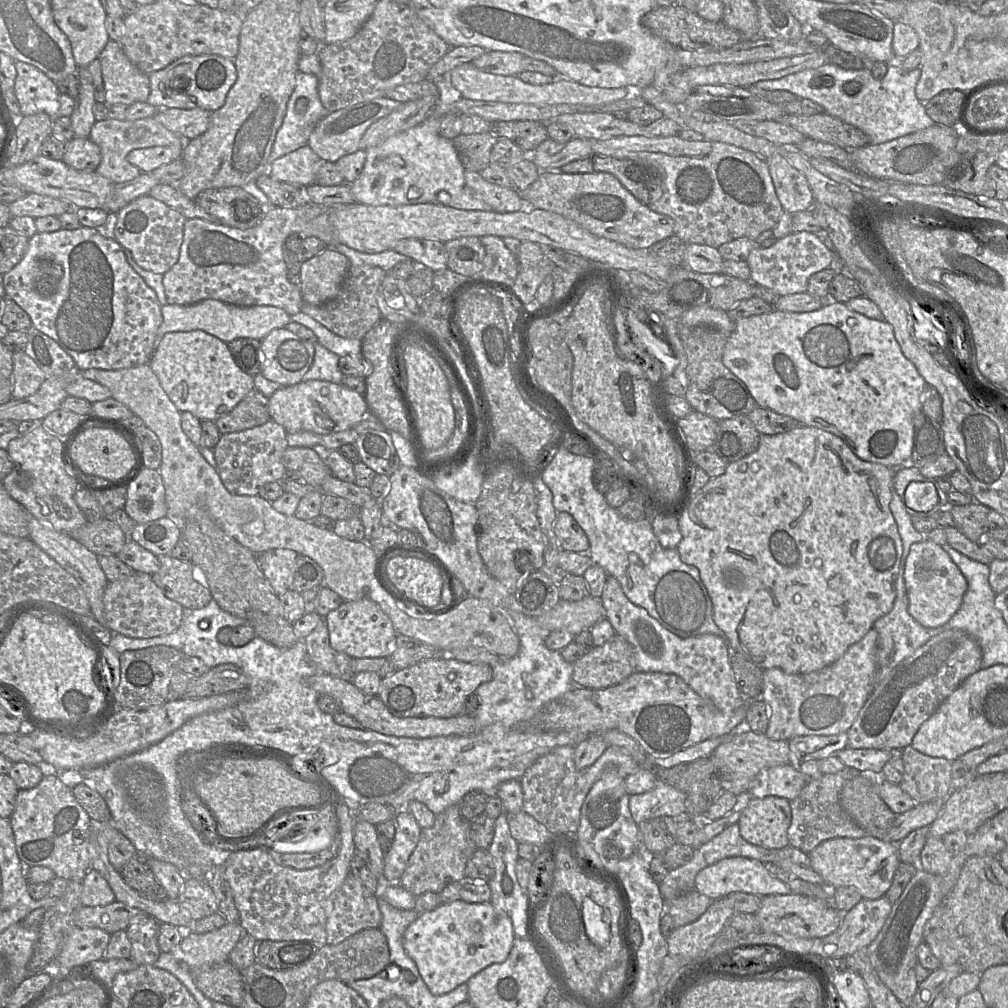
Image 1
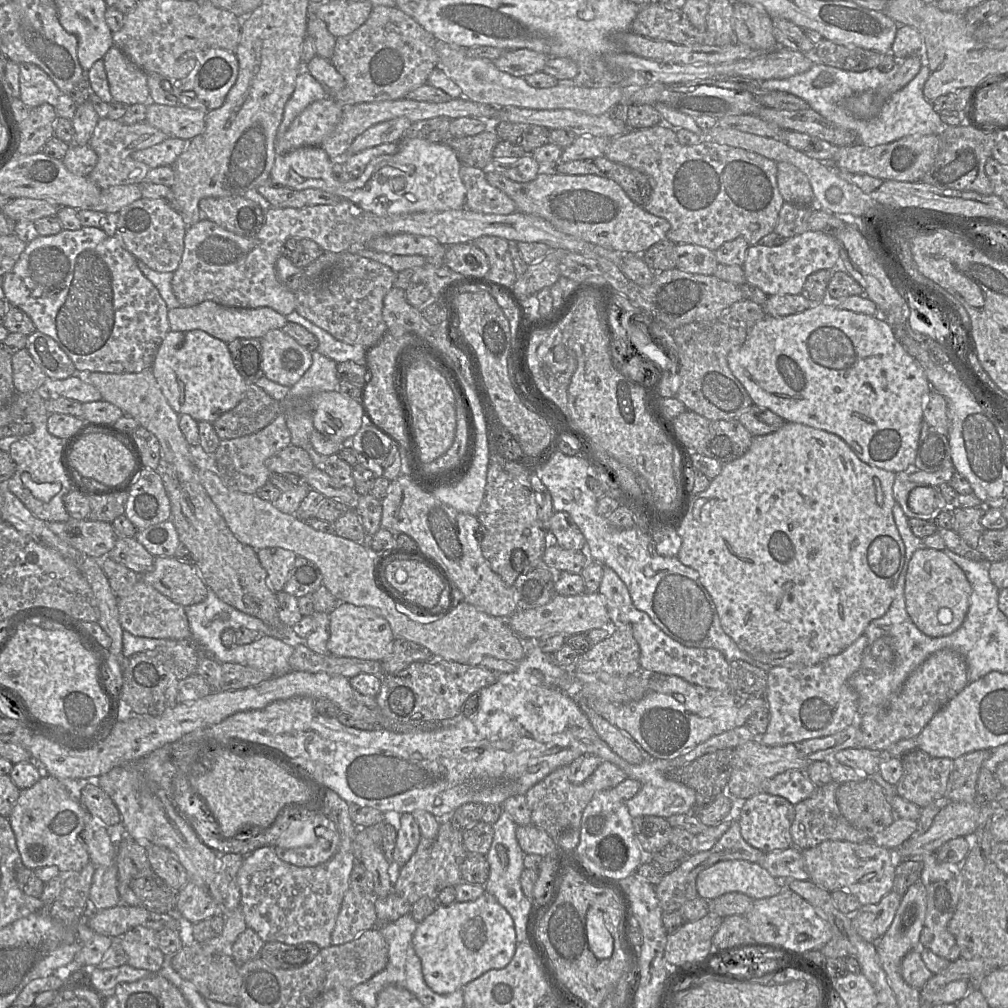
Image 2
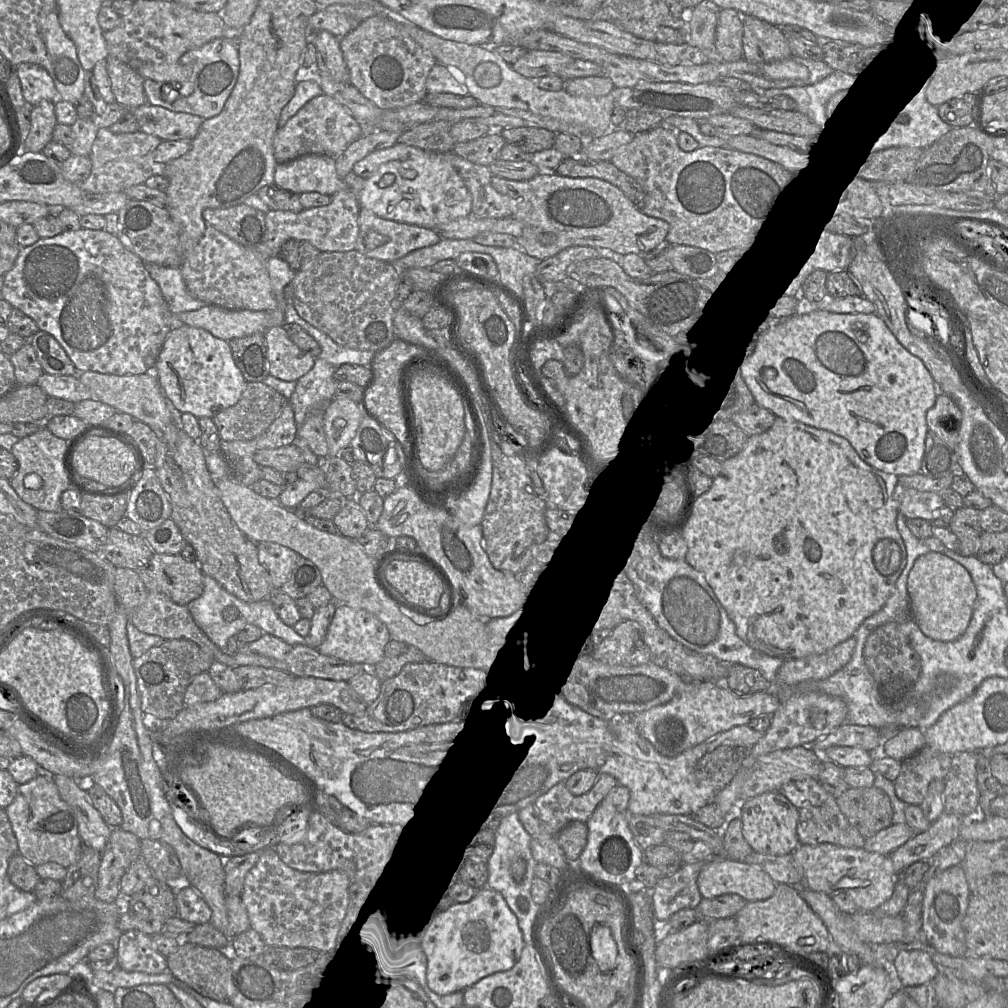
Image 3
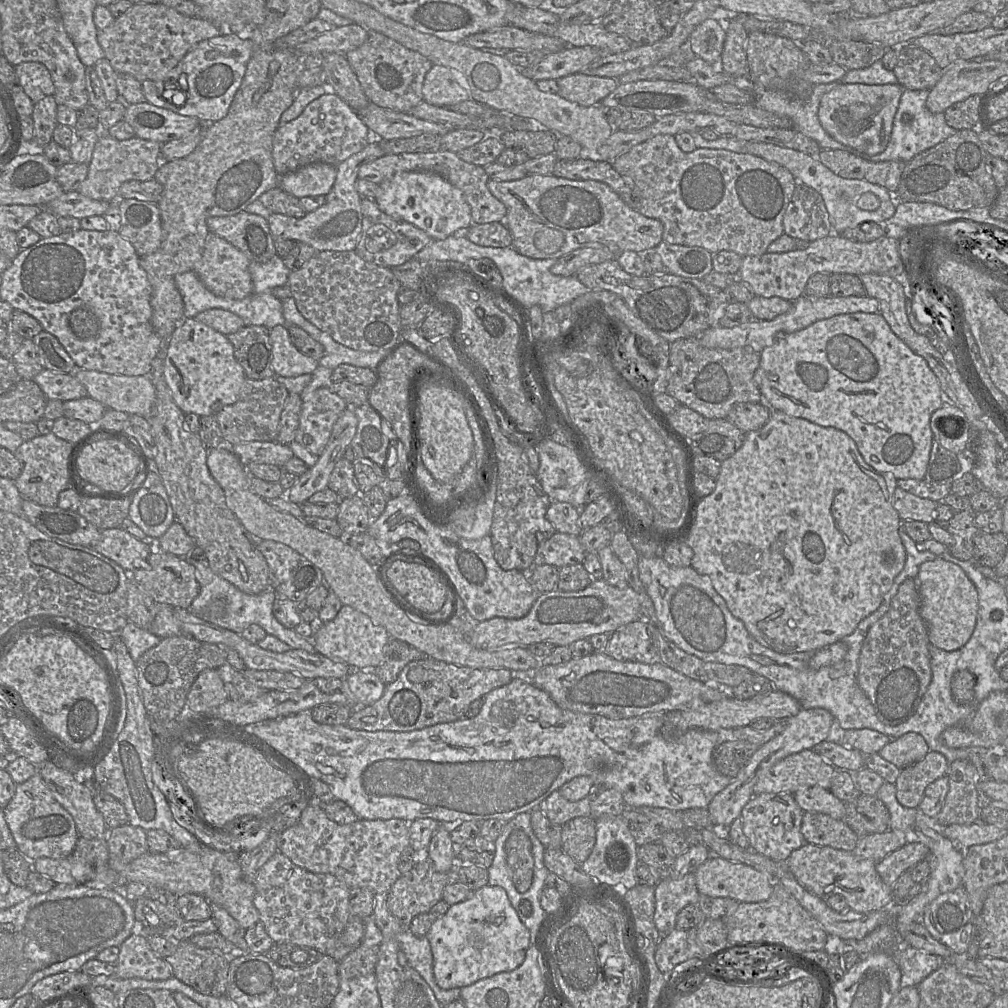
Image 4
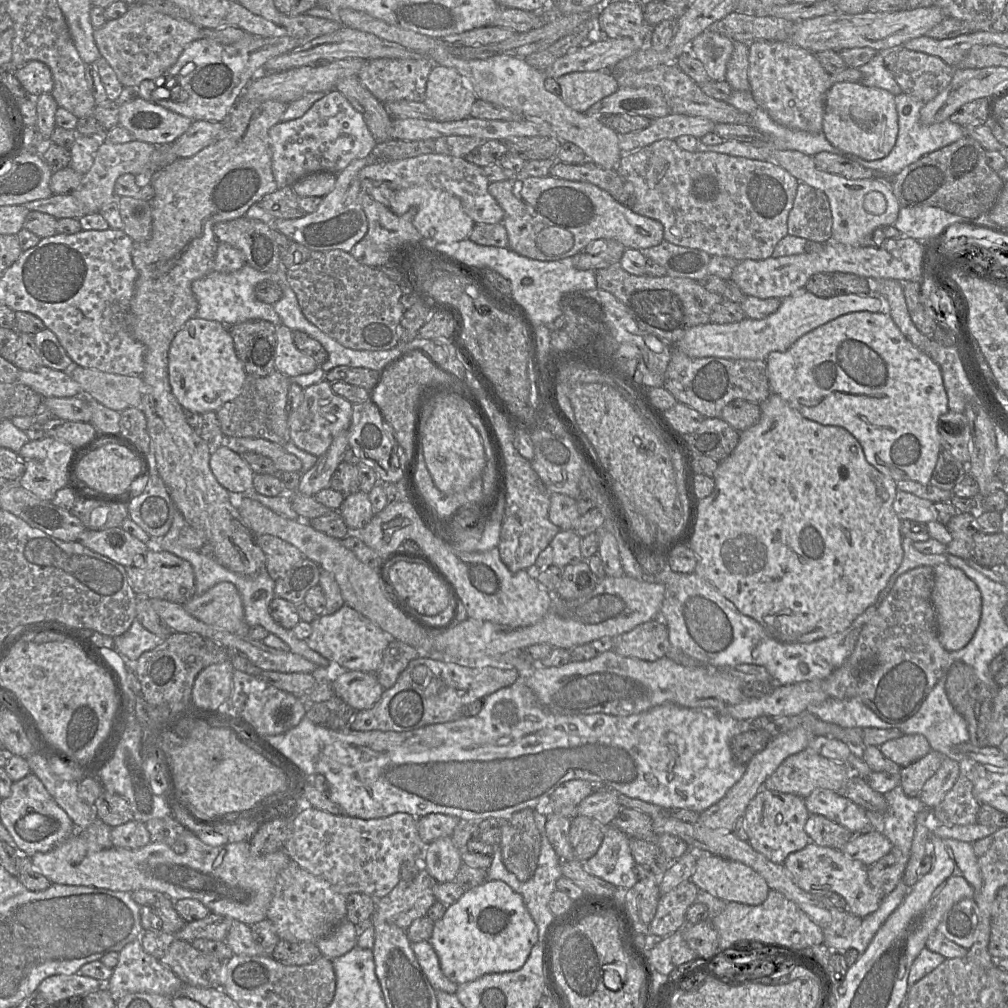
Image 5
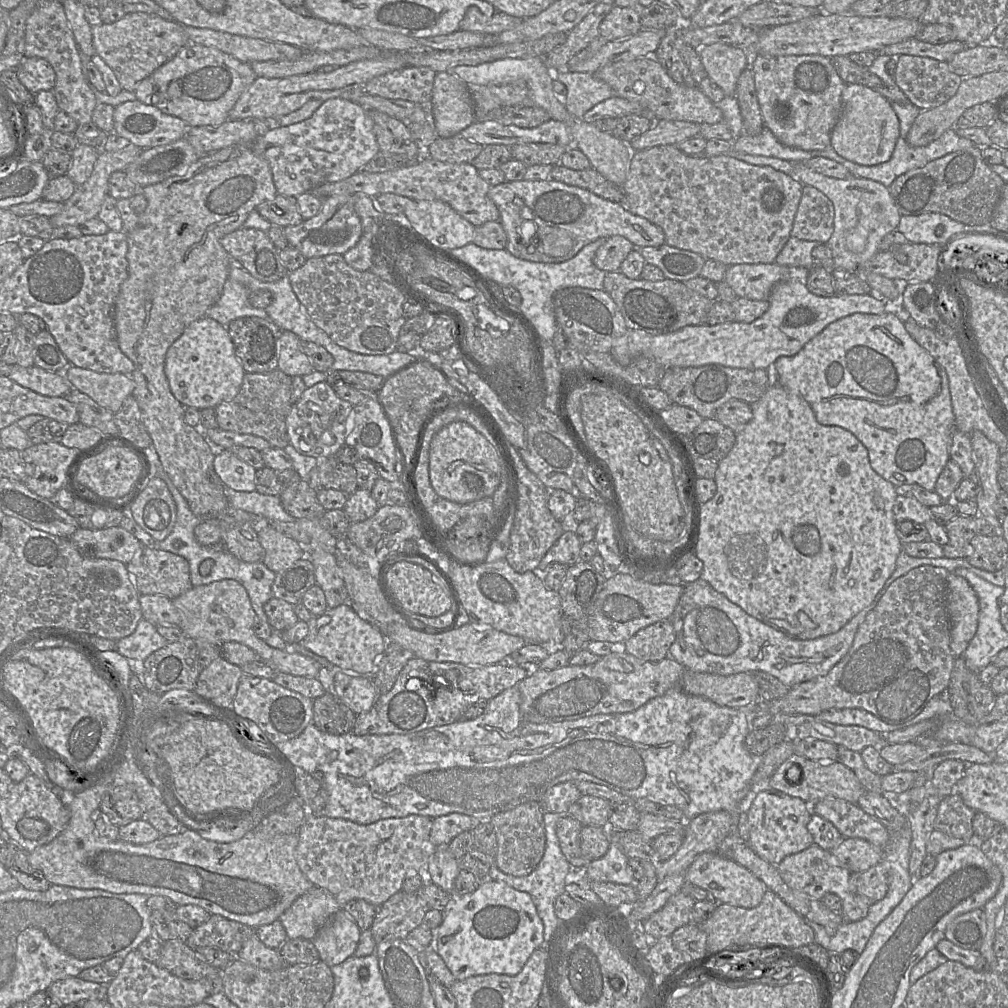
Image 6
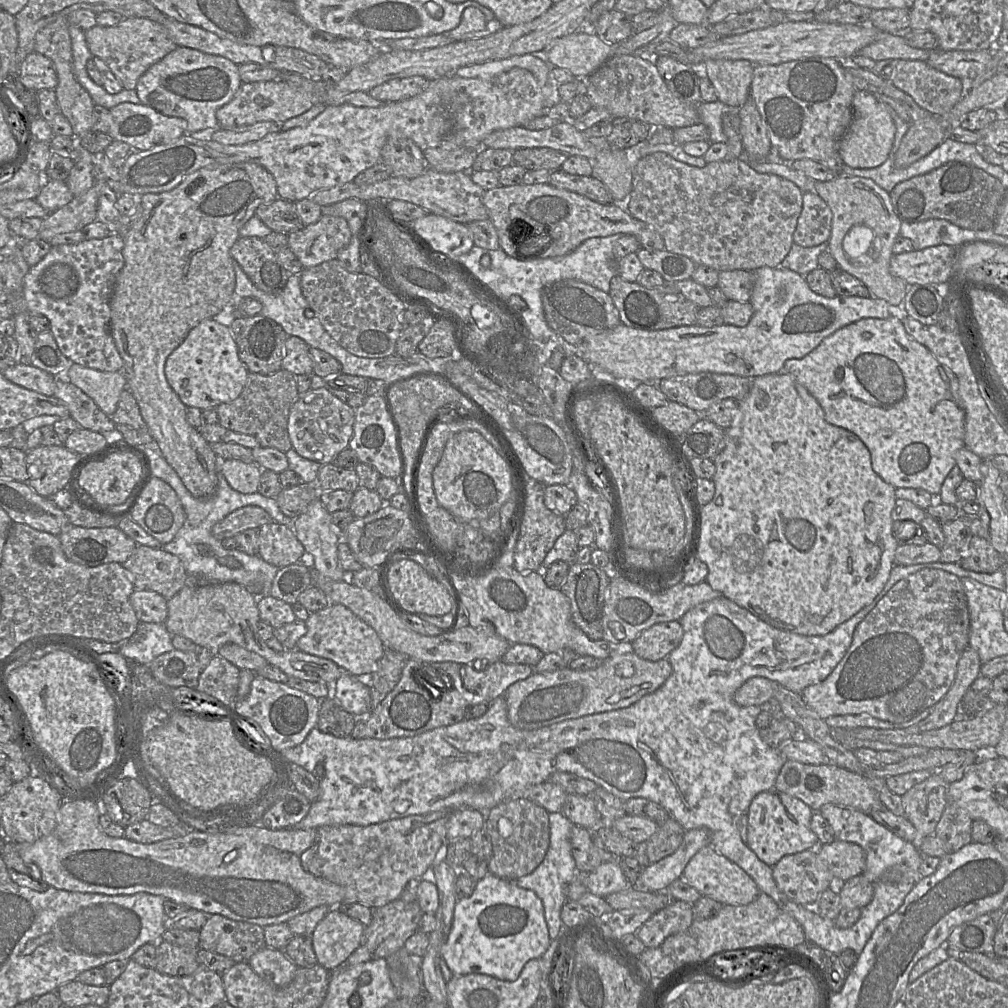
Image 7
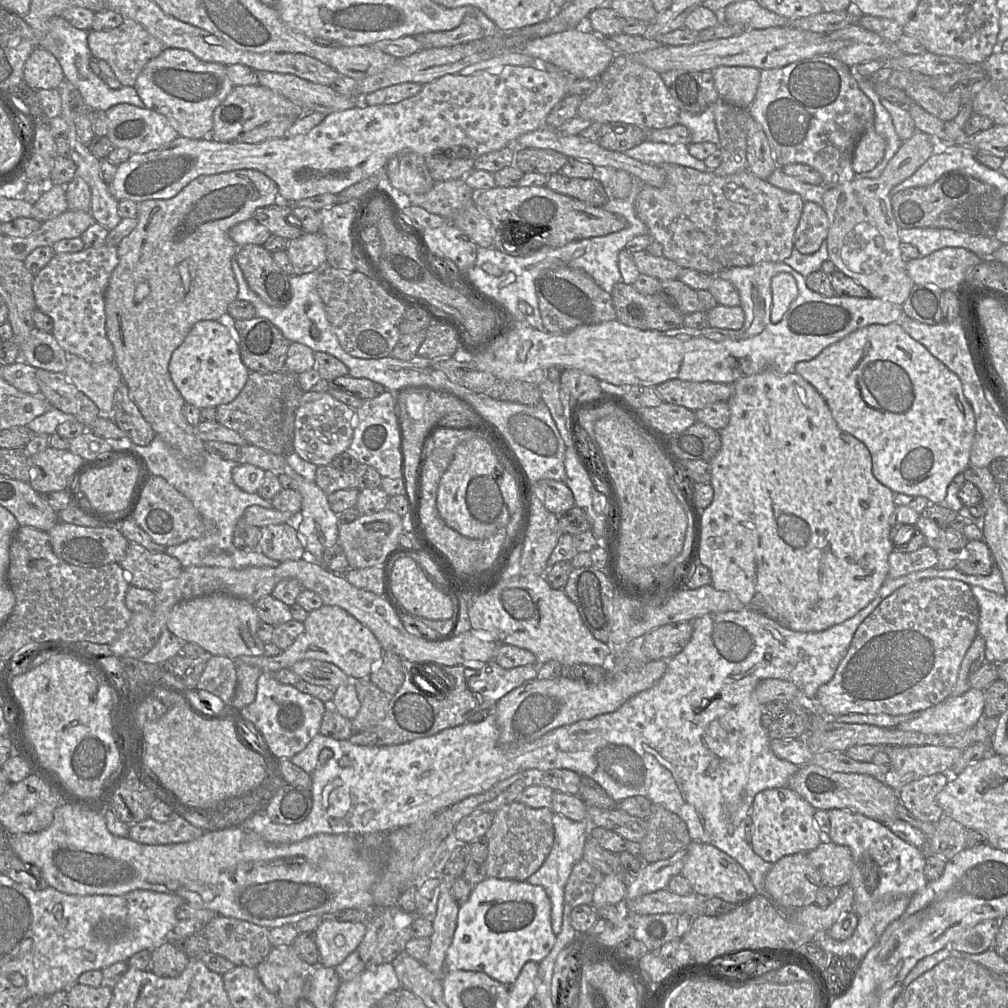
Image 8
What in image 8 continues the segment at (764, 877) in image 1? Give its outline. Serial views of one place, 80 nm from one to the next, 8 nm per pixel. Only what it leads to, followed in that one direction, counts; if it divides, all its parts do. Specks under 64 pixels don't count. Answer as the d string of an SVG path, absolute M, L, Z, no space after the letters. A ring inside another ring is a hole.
M693 841L686 849L687 857L681 875L687 879L694 893L704 898L720 898L734 905L741 904L756 894L746 871L724 852L710 844Z

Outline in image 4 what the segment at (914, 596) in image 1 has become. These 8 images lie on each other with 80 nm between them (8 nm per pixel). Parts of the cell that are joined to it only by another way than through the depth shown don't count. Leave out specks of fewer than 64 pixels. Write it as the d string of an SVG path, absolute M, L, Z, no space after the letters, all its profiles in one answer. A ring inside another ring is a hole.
M937 557L920 565L916 583L920 615L927 626L930 643L946 651L963 647L970 639L977 621L979 599L973 582L960 566Z

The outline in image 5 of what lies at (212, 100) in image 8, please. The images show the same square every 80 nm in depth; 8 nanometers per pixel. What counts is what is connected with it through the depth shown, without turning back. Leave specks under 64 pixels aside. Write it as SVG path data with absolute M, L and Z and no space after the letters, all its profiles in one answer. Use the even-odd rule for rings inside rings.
M247 35L233 44L225 45L211 39L200 38L185 47L176 63L165 72L159 83L152 80L143 80L136 87L135 95L190 118L192 121L222 123L247 86L262 72L266 61L285 54L308 41L310 40L289 36L261 37ZM169 80L172 80L174 85L171 84L168 88L164 87L165 82ZM173 86L180 86L182 90L188 93L188 98L184 102L175 102L168 99Z

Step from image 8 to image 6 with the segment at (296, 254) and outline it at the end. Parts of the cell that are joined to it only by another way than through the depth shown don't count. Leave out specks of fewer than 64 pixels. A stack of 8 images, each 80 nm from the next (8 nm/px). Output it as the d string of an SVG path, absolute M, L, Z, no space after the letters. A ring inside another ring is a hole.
M331 195L323 199L320 211L296 226L283 228L290 247L299 250L306 259L331 254L343 255L355 246L362 234L361 220L353 206L352 195Z

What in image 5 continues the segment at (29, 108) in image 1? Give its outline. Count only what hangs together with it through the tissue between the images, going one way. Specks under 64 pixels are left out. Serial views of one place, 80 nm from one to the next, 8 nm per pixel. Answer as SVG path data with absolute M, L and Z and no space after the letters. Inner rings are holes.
M31 60L19 66L16 77L31 97L51 93L54 87L51 70L41 61Z

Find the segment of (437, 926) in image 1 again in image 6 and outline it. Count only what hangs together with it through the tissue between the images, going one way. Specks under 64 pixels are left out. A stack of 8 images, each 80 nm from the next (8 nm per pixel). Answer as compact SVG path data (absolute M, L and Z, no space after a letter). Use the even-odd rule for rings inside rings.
M489 878L482 879L473 893L453 895L444 910L441 925L434 932L435 949L456 980L486 974L517 975L543 942L544 924L530 894Z

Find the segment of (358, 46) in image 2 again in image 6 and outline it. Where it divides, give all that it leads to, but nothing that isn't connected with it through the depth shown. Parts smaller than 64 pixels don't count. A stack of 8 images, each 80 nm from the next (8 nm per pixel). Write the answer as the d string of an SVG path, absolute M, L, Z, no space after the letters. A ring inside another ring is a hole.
M408 65L374 77L365 84L365 92L429 106L436 73L427 66Z

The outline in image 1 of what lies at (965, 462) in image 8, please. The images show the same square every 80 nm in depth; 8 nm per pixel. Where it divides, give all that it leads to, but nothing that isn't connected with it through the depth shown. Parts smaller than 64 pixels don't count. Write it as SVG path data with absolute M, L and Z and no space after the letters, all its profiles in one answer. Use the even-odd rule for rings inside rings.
M827 300L821 308L810 312L789 312L773 308L768 313L745 317L735 322L734 329L724 347L722 362L746 385L757 406L790 416L796 419L800 425L817 427L840 437L860 459L893 467L911 458L914 416L922 410L920 394L924 390L926 382L914 364L904 356L895 339L893 327L884 319L871 319L852 311L845 303L833 300Z

